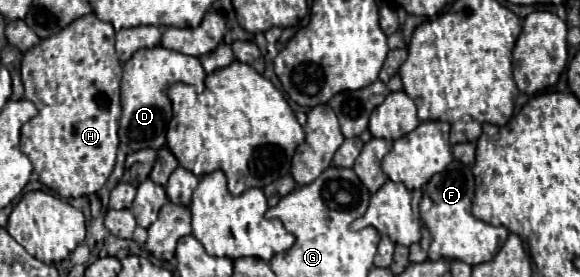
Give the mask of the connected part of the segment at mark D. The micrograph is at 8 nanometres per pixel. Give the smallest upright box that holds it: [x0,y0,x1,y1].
[118,45,204,151]

